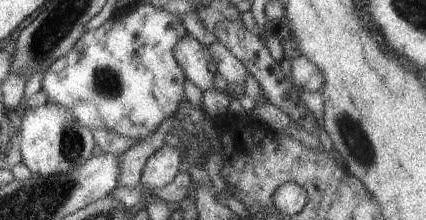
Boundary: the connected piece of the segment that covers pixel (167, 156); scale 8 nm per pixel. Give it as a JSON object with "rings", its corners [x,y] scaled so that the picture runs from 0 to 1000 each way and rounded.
{"rings":[[[383,655],[347,727],[340,745],[336,795],[331,800],[329,836],[345,841],[354,855],[340,855],[340,859],[354,859],[364,850],[383,850],[390,845],[394,832],[401,832],[411,809],[413,795],[420,786],[420,755],[425,755],[427,732],[427,700],[420,677],[411,668],[397,664],[397,655]]]}

